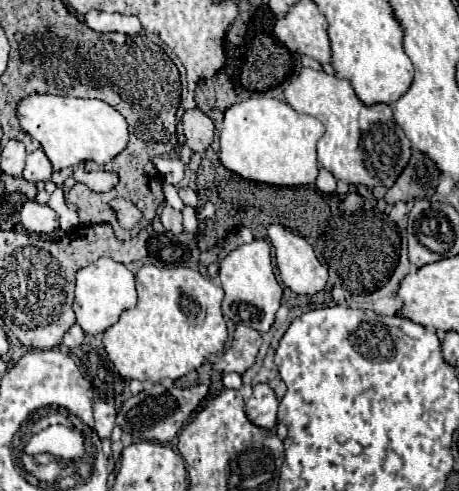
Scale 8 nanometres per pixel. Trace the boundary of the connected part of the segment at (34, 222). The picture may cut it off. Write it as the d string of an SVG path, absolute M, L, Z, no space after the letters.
M27 200L21 208L21 224L29 232L49 234L59 228L59 216L51 206L39 204L35 200Z

